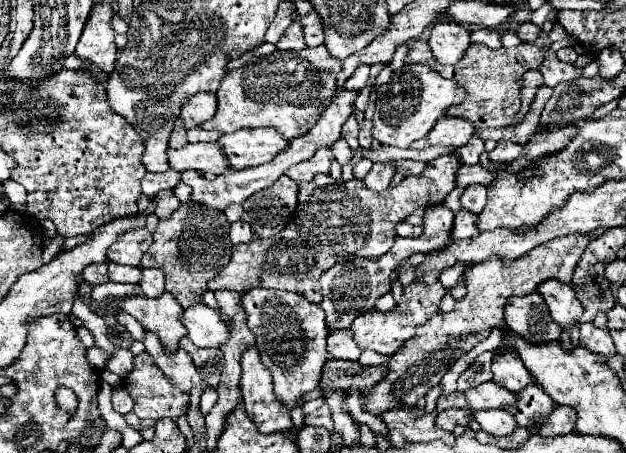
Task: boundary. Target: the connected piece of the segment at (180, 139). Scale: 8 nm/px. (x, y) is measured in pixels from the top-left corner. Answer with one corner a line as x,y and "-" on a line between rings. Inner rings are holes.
181,118
175,120
175,130
171,134
171,140
169,140
169,148
183,148
187,144
187,130
181,122

